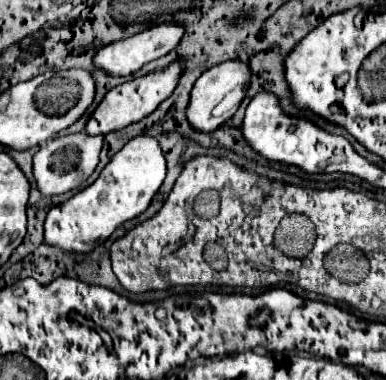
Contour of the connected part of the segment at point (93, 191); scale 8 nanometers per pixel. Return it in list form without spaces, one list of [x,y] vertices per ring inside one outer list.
[[[135,136],[113,156],[113,160],[101,170],[99,178],[91,186],[79,190],[69,200],[53,206],[47,212],[45,242],[49,246],[59,246],[61,250],[93,250],[99,242],[109,238],[119,224],[145,212],[151,198],[161,188],[165,174],[167,162],[159,140],[153,136]]]

